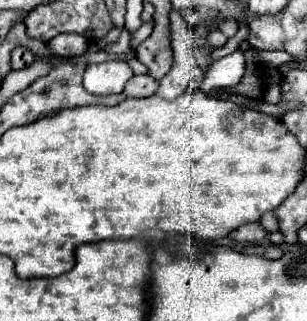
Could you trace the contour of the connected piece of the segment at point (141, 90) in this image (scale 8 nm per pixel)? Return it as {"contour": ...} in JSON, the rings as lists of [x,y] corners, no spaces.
{"contour":[[[134,75],[124,87],[124,95],[128,95],[128,97],[150,97],[150,95],[154,95],[156,87],[158,87],[158,81],[152,79],[150,75]]]}

